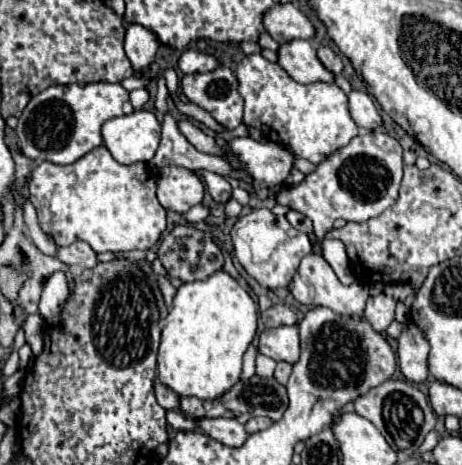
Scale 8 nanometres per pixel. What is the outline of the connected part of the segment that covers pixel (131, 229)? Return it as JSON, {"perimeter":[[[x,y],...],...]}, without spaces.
{"perimeter":[[[104,146],[94,148],[78,162],[68,166],[58,166],[52,162],[42,162],[32,170],[30,200],[38,212],[40,228],[58,244],[68,246],[76,240],[84,240],[94,252],[128,252],[128,250],[148,250],[152,248],[160,234],[166,230],[166,210],[156,198],[156,178],[146,164],[118,164]]]}

